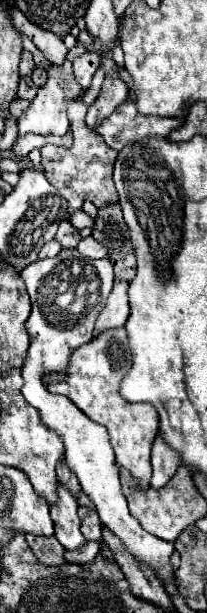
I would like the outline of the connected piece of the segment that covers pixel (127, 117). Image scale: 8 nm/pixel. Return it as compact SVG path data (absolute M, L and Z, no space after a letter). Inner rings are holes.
M125 75L125 83L129 85L129 97L123 105L119 105L113 115L103 119L95 125L95 131L105 139L105 143L119 151L121 147L145 139L145 137L167 137L173 129L181 127L185 119L181 117L155 117L155 115L141 115L135 107L135 93L133 81Z

